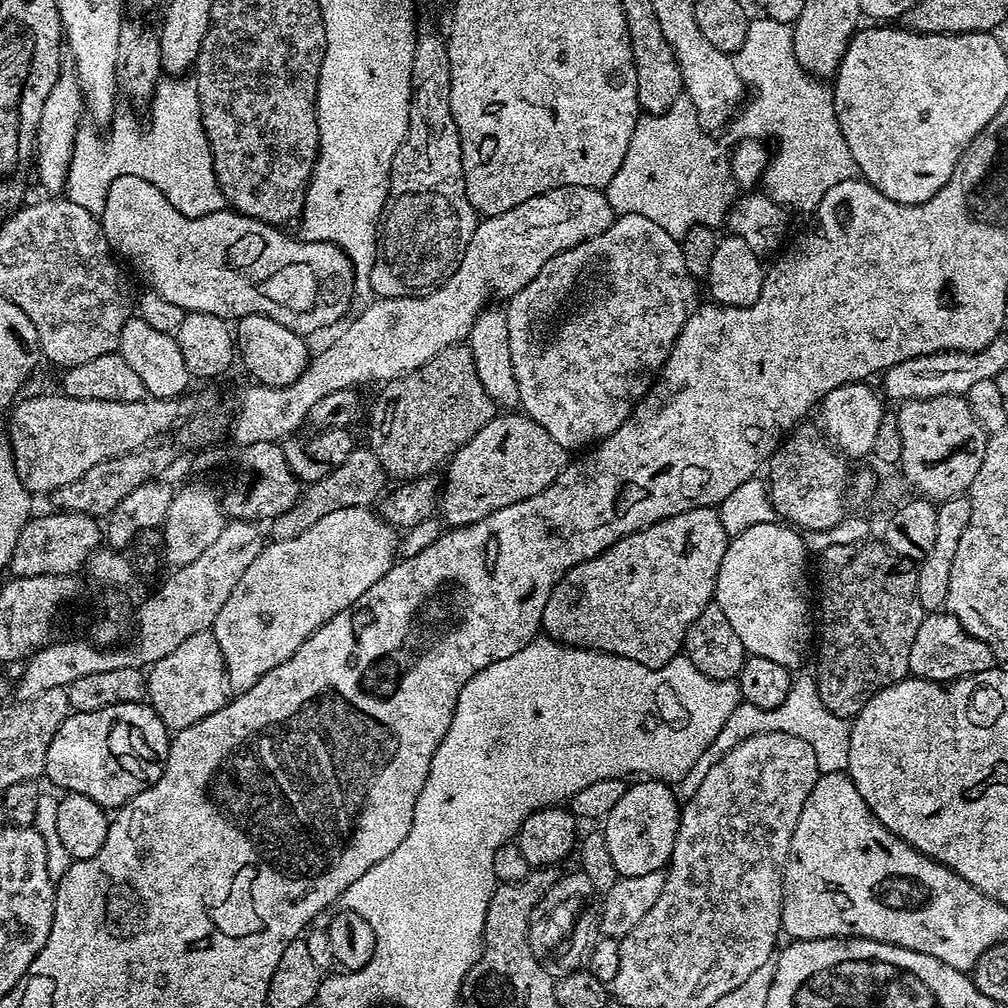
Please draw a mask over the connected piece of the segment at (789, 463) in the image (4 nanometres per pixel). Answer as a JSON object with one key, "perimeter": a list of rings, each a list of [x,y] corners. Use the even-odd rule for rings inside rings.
{"perimeter":[[[805,426],[797,427],[795,431],[793,431],[791,435],[789,435],[787,439],[785,439],[783,443],[777,447],[776,451],[768,457],[766,461],[766,473],[768,472],[768,476],[766,475],[768,496],[770,499],[772,499],[772,506],[776,509],[777,513],[779,513],[781,517],[789,516],[789,518],[784,518],[787,518],[789,521],[791,521],[791,523],[795,525],[797,529],[805,530],[804,528],[808,528],[807,530],[811,530],[812,532],[827,532],[828,529],[836,527],[836,525],[839,524],[841,520],[845,519],[846,516],[846,511],[844,512],[844,496],[846,500],[846,493],[850,488],[850,471],[848,472],[847,464],[849,461],[845,459],[845,457],[841,455],[841,453],[837,451],[837,449],[833,447],[833,445],[829,443],[829,441],[825,439],[825,437],[821,435],[821,433],[817,431],[815,427],[812,427],[813,429],[804,427]]]}

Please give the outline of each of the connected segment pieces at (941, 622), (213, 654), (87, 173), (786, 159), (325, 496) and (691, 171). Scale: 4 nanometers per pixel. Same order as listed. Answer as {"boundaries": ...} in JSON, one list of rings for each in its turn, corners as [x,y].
{"boundaries":[[[[941,610],[925,615],[922,626],[918,626],[918,634],[914,634],[914,646],[910,646],[908,670],[913,677],[918,679],[951,682],[962,679],[963,676],[974,676],[980,671],[990,670],[996,663],[996,655],[992,653],[986,641],[971,636],[958,622],[958,618],[954,618],[951,612],[947,610]]],[[[210,630],[190,634],[182,646],[170,650],[166,658],[147,669],[147,703],[173,733],[194,726],[194,722],[202,722],[202,718],[217,712],[229,699],[228,671],[222,658],[222,646],[218,646],[218,638],[214,638]]],[[[164,78],[156,86],[156,94],[150,101],[152,117],[148,120],[148,129],[140,128],[140,124],[132,116],[117,115],[111,121],[112,133],[103,140],[96,132],[91,132],[87,126],[81,127],[73,146],[73,158],[69,166],[68,182],[66,187],[67,199],[73,200],[83,209],[99,214],[104,208],[104,199],[110,190],[110,182],[119,176],[137,176],[146,178],[174,206],[174,210],[183,216],[198,218],[211,212],[221,211],[226,201],[214,174],[212,150],[208,145],[208,131],[202,124],[202,110],[198,102],[195,83],[184,81],[184,78]]],[[[767,18],[759,19],[753,19],[749,23],[746,42],[742,42],[742,46],[734,54],[738,74],[751,91],[752,88],[756,91],[756,97],[752,101],[749,99],[735,113],[730,129],[732,128],[736,138],[763,141],[764,136],[773,136],[776,139],[776,152],[774,148],[762,177],[763,191],[774,203],[784,205],[785,209],[797,208],[800,212],[812,214],[815,213],[818,202],[826,198],[826,190],[838,186],[838,182],[857,179],[854,154],[850,154],[846,138],[842,138],[829,85],[823,79],[811,76],[794,56],[792,25]]],[[[353,447],[350,458],[346,458],[346,462],[338,466],[338,470],[326,474],[326,478],[318,482],[307,485],[294,502],[294,506],[286,510],[286,514],[278,514],[270,521],[271,539],[277,541],[298,538],[298,534],[306,534],[306,530],[314,526],[318,518],[326,518],[326,514],[334,514],[334,510],[346,510],[350,506],[366,508],[375,505],[385,495],[384,480],[386,481],[384,467],[371,447]]],[[[681,94],[662,114],[658,114],[657,116],[651,114],[641,115],[634,126],[634,134],[630,134],[630,146],[626,146],[626,158],[622,158],[622,166],[618,166],[618,174],[614,174],[614,178],[610,178],[606,189],[606,195],[613,213],[622,216],[626,214],[642,214],[642,218],[650,218],[650,222],[655,222],[656,225],[662,226],[662,230],[666,230],[666,234],[677,238],[685,236],[690,229],[699,224],[719,229],[721,225],[725,223],[729,208],[731,208],[738,199],[738,185],[732,176],[732,161],[730,159],[729,149],[727,147],[724,149],[712,136],[715,135],[709,134],[704,127],[700,125],[698,122],[698,114],[694,108],[694,102],[684,94]]]]}

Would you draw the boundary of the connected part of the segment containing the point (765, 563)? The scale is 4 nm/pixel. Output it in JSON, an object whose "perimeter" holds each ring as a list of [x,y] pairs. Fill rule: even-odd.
{"perimeter":[[[784,522],[750,526],[750,530],[742,530],[742,534],[729,539],[728,549],[722,558],[722,566],[718,570],[714,603],[720,607],[722,614],[726,614],[738,638],[742,638],[742,646],[748,656],[770,658],[770,662],[778,662],[778,666],[796,670],[808,652],[808,643],[811,640],[813,643],[814,640],[814,620],[813,617],[812,620],[808,617],[810,548],[805,537],[803,540],[800,537],[803,535],[795,527],[780,523]]]}

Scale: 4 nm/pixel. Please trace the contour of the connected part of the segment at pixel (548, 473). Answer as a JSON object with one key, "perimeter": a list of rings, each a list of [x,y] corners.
{"perimeter":[[[497,414],[493,416],[466,446],[462,446],[447,461],[448,473],[442,476],[442,491],[438,501],[438,512],[445,525],[460,528],[463,524],[473,524],[494,510],[502,510],[506,506],[514,506],[514,502],[522,502],[526,498],[534,498],[534,494],[542,494],[558,478],[558,474],[570,463],[569,449],[558,446],[546,430],[538,422],[534,422],[527,414]]]}

